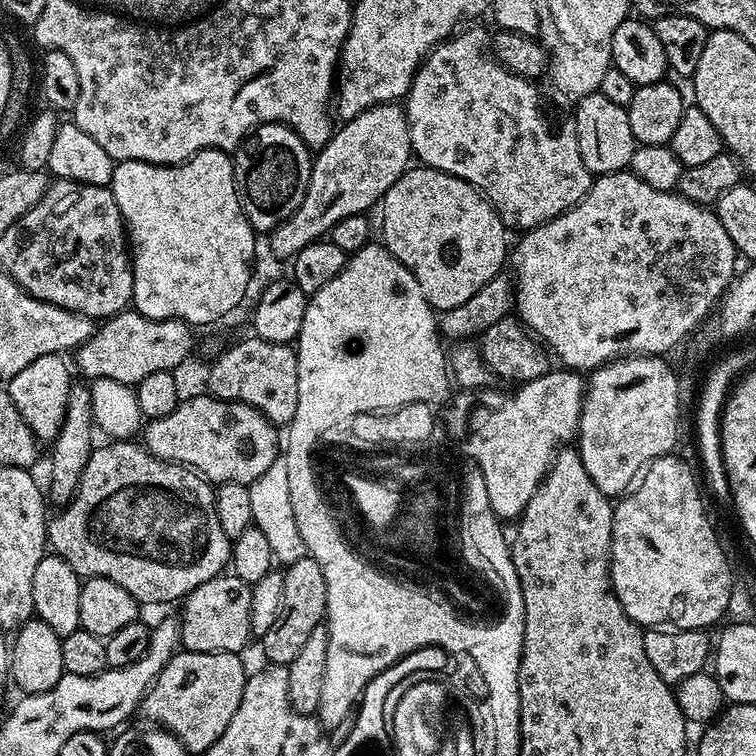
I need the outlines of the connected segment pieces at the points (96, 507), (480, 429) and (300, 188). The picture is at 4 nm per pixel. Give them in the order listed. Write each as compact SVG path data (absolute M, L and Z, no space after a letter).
M118 440L104 442L101 448L100 445L93 447L92 457L82 470L82 478L78 482L76 492L72 499L57 512L60 513L57 516L53 515L48 521L48 544L51 551L55 555L61 556L81 578L97 576L116 580L118 586L125 588L141 605L168 604L171 600L183 601L184 597L189 596L195 588L202 586L202 582L210 582L210 578L221 575L229 567L232 558L232 540L228 538L226 531L222 530L222 524L219 522L216 513L216 492L213 485L199 472L186 468L183 464L174 464L170 460L160 460L157 456L151 456L147 448L136 442Z
M550 370L546 374L542 374L542 378L534 378L533 380L525 380L519 385L517 392L495 392L492 386L485 386L479 390L464 390L459 394L460 397L456 401L451 401L452 408L456 412L468 412L468 448L466 444L466 452L473 464L480 468L482 474L482 482L486 482L486 494L490 494L490 506L492 513L500 517L501 521L515 521L526 510L526 502L530 502L530 498L534 498L534 490L538 490L538 486L543 482L544 476L548 473L548 468L552 464L552 460L561 448L569 443L568 440L577 435L580 430L580 415L582 414L582 402L584 401L584 390L586 380L581 373L571 370Z
M260 124L240 141L240 147L234 152L232 165L240 205L253 232L272 233L279 224L291 218L298 206L302 206L302 198L306 198L306 186L310 182L313 159L313 153L304 145L302 138L298 138L295 130L285 124Z

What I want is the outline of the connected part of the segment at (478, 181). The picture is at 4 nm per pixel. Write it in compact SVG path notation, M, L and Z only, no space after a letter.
M472 26L461 27L432 49L416 69L406 97L413 157L423 167L462 178L474 186L490 202L505 229L536 228L576 205L590 190L594 174L582 162L575 127L555 132L540 109L537 85L500 65L490 51L490 32L488 36L484 28L468 27Z

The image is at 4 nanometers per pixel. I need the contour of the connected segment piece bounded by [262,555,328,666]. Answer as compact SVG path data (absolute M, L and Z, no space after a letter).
M306 555L283 569L284 585L282 602L278 618L262 638L265 661L268 664L290 665L298 658L298 650L310 638L310 633L325 623L328 607L326 606L326 578L322 566L314 562L312 556Z

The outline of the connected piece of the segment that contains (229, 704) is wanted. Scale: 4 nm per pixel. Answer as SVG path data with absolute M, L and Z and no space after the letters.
M178 650L162 666L158 678L148 688L144 699L140 702L139 711L144 712L145 721L167 730L172 736L182 742L189 754L203 754L218 738L222 738L222 730L230 726L230 718L234 718L234 710L242 702L242 690L246 679L244 664L235 652L185 652Z

